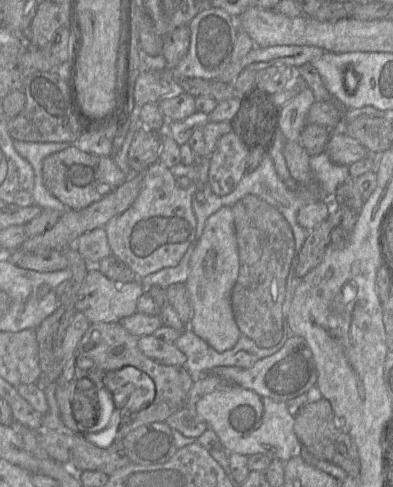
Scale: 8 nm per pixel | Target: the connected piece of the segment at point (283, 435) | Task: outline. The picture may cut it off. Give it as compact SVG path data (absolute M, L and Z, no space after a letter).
M226 384L204 395L195 404L195 410L219 437L222 447L228 453L251 455L255 453L267 453L286 462L289 458L300 454L302 444L294 432L295 415L288 408L286 402L276 401L264 397L256 392L244 389L233 384Z

